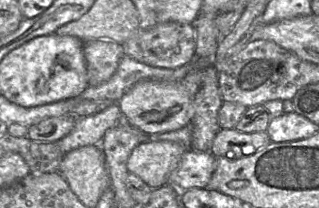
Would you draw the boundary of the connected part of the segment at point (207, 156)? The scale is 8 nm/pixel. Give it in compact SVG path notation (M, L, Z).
M188 149L178 167L169 176L169 183L180 192L191 188L205 188L216 168L216 157L209 151Z

